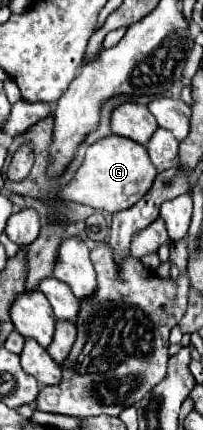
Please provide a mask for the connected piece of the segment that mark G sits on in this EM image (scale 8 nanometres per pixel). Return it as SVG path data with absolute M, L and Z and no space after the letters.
M112 133L88 147L84 163L78 167L74 177L60 187L58 193L66 201L84 203L94 209L104 209L108 213L114 213L128 209L138 199L142 199L142 195L146 195L146 191L150 189L156 173L158 171L152 165L144 145L134 143L132 139L122 139L120 135Z

